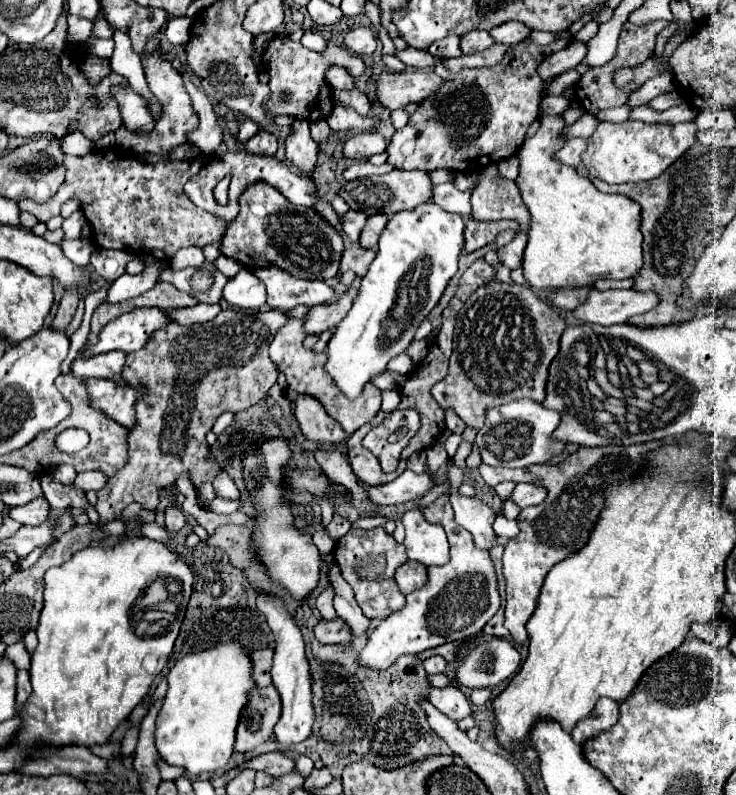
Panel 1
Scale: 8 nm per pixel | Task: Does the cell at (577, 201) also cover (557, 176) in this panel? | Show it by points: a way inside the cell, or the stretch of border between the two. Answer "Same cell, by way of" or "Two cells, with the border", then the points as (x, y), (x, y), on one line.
Same cell, by way of (560, 194)

